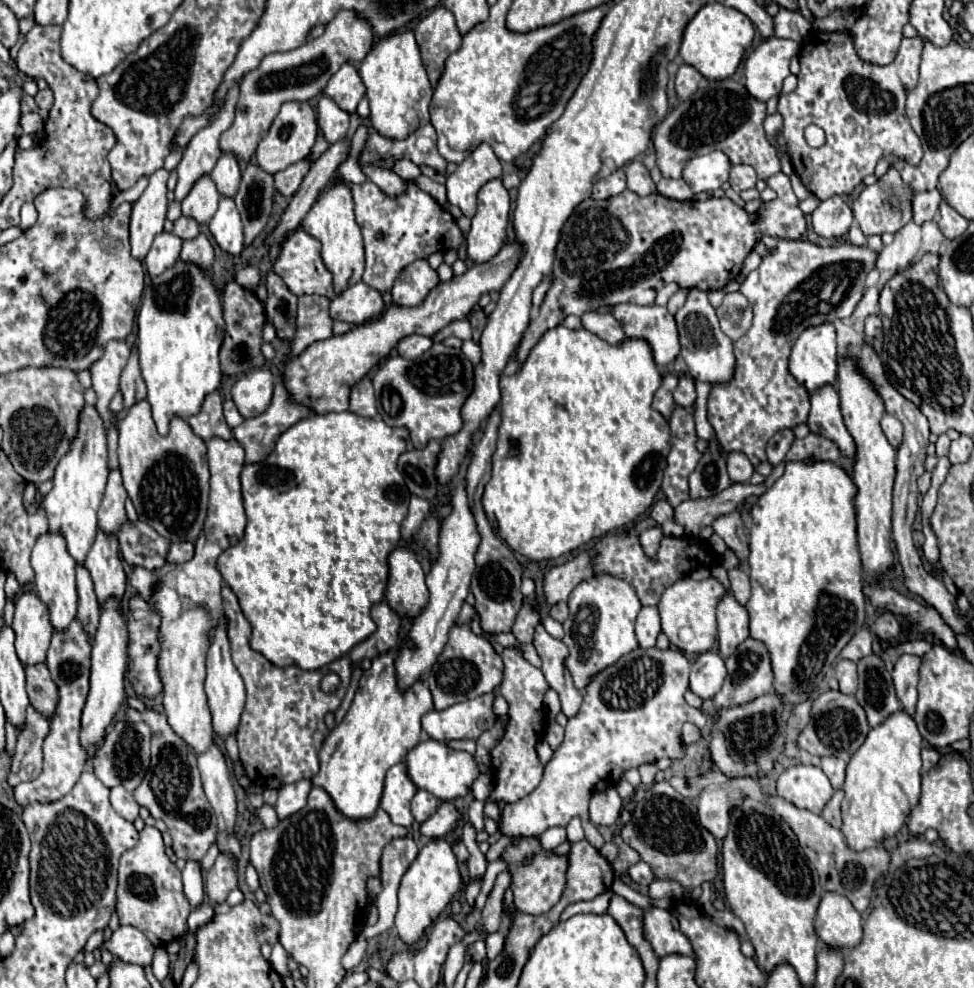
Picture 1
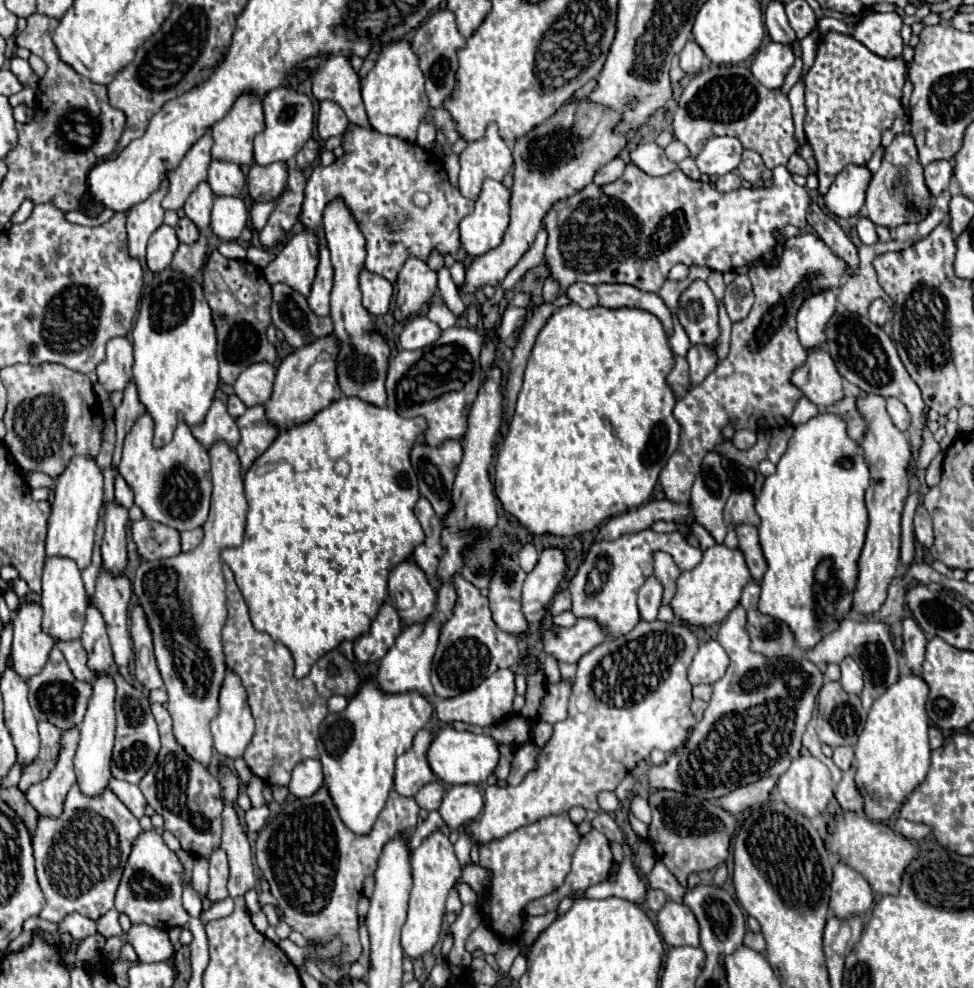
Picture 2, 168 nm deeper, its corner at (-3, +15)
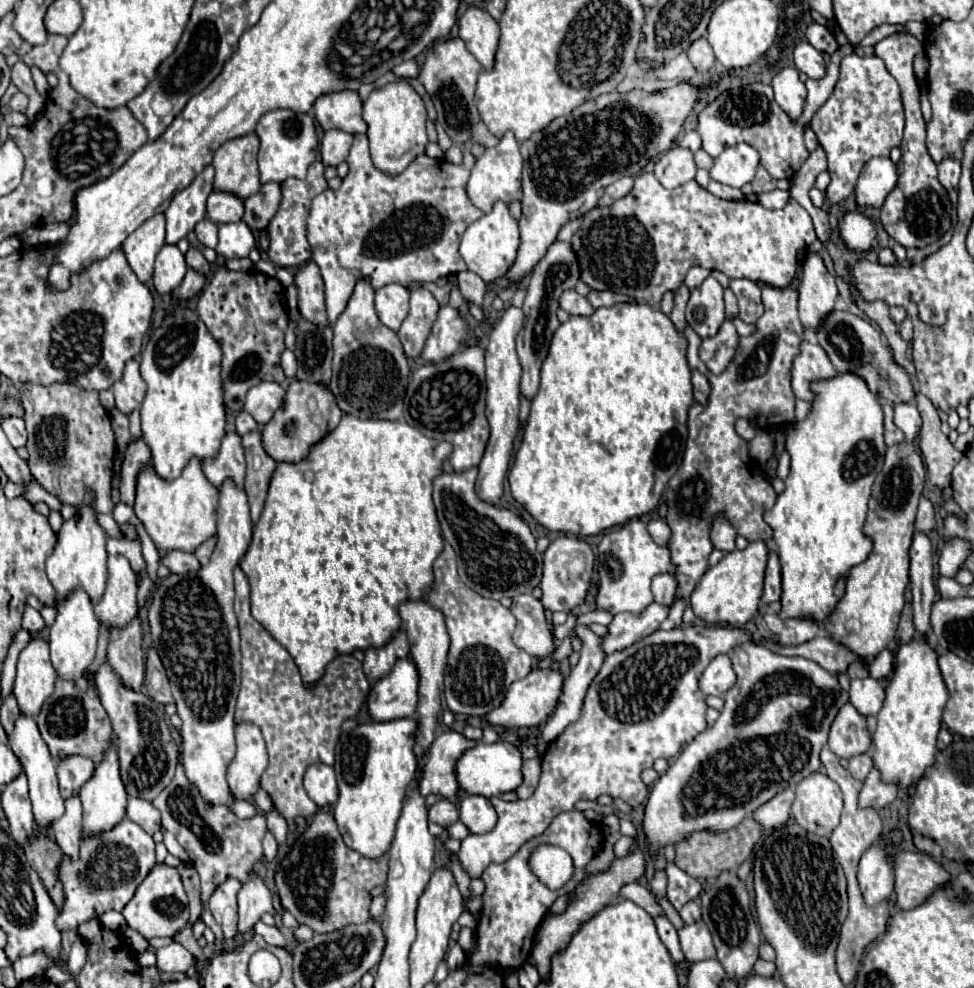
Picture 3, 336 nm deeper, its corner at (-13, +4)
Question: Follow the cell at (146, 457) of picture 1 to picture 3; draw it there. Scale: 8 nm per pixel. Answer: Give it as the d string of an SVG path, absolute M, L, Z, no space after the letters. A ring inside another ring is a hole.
M195 457L183 469L181 477L175 481L161 479L153 467L145 469L137 479L137 499L135 499L135 515L143 523L145 531L153 539L159 555L165 555L173 549L193 553L203 541L217 533L215 527L215 511L219 505L219 489L213 487L201 469L201 461Z

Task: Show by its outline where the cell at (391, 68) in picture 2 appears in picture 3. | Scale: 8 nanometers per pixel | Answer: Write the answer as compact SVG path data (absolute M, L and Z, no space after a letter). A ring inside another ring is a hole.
M407 81L389 83L385 87L375 89L363 103L363 121L367 123L367 137L373 165L387 175L403 173L415 157L425 153L427 147L425 119L427 119L425 103L409 87Z

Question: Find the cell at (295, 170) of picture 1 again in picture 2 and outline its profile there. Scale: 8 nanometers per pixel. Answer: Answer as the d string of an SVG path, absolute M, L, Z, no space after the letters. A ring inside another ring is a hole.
M273 162L269 166L253 166L249 170L249 192L257 202L267 202L285 190L289 178L287 162Z

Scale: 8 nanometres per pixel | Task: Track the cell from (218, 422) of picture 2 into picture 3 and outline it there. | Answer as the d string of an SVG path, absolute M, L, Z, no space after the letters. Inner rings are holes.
M227 433L217 457L205 459L203 473L211 485L221 489L221 485L231 479L239 489L243 487L245 477L245 457L241 437L237 433Z

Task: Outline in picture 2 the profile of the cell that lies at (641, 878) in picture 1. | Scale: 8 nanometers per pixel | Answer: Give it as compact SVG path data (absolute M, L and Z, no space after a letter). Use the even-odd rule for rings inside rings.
M661 860L655 862L653 870L651 870L649 876L647 876L647 882L649 882L651 888L663 890L663 892L665 892L671 900L675 900L675 902L681 902L681 898L683 898L683 894L685 894L685 890L683 890L681 884L677 882L677 878L665 868L665 864L661 864Z

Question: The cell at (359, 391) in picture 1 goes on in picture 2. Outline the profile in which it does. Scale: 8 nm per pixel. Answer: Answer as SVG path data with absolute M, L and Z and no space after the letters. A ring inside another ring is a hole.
M331 200L323 212L321 224L335 270L335 284L331 290L331 318L335 324L333 334L341 346L337 356L339 386L345 396L357 396L369 404L385 406L385 376L391 350L385 338L375 330L369 312L361 306L359 272L363 270L365 262L365 236L361 236L359 224L353 220L353 212L345 208L345 200Z

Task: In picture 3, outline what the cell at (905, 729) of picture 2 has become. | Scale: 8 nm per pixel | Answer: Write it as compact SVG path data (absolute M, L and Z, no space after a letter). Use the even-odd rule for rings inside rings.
M917 633L909 643L901 643L895 653L895 669L887 683L887 699L877 715L877 731L873 733L873 761L885 783L911 787L923 777L925 769L933 765L941 713L947 699L949 691L937 665L937 653L927 635Z

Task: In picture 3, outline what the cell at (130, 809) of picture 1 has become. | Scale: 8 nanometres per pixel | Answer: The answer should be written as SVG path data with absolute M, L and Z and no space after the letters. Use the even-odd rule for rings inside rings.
M129 799L127 817L133 823L141 825L143 831L147 831L149 835L153 835L155 831L161 829L161 813L153 807L153 803L149 803L145 799Z

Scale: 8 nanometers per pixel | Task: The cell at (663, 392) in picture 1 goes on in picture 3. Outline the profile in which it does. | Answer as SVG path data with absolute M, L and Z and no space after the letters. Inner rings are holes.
M693 369L693 395L695 395L695 401L697 403L707 403L709 393L711 393L709 379L703 373L699 373L697 369Z

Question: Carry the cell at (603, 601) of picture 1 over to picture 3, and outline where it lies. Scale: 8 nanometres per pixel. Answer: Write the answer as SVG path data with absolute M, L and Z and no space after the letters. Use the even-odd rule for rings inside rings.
M631 519L621 529L605 533L597 551L597 567L601 579L597 591L597 607L611 613L641 613L649 603L653 603L651 579L659 573L673 571L669 549L655 545L647 533L647 525L641 519Z

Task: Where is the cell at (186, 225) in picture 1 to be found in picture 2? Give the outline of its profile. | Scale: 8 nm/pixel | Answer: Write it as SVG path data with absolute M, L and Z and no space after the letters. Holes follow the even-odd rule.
M183 216L177 222L177 236L179 236L179 242L193 244L197 240L197 236L199 236L199 228L187 216Z

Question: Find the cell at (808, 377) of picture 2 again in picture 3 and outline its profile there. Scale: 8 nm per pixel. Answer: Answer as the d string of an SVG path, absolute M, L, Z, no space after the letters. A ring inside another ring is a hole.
M803 341L799 345L799 355L793 359L791 367L791 385L797 399L813 401L813 393L809 389L813 379L827 379L837 375L827 353L811 341Z

